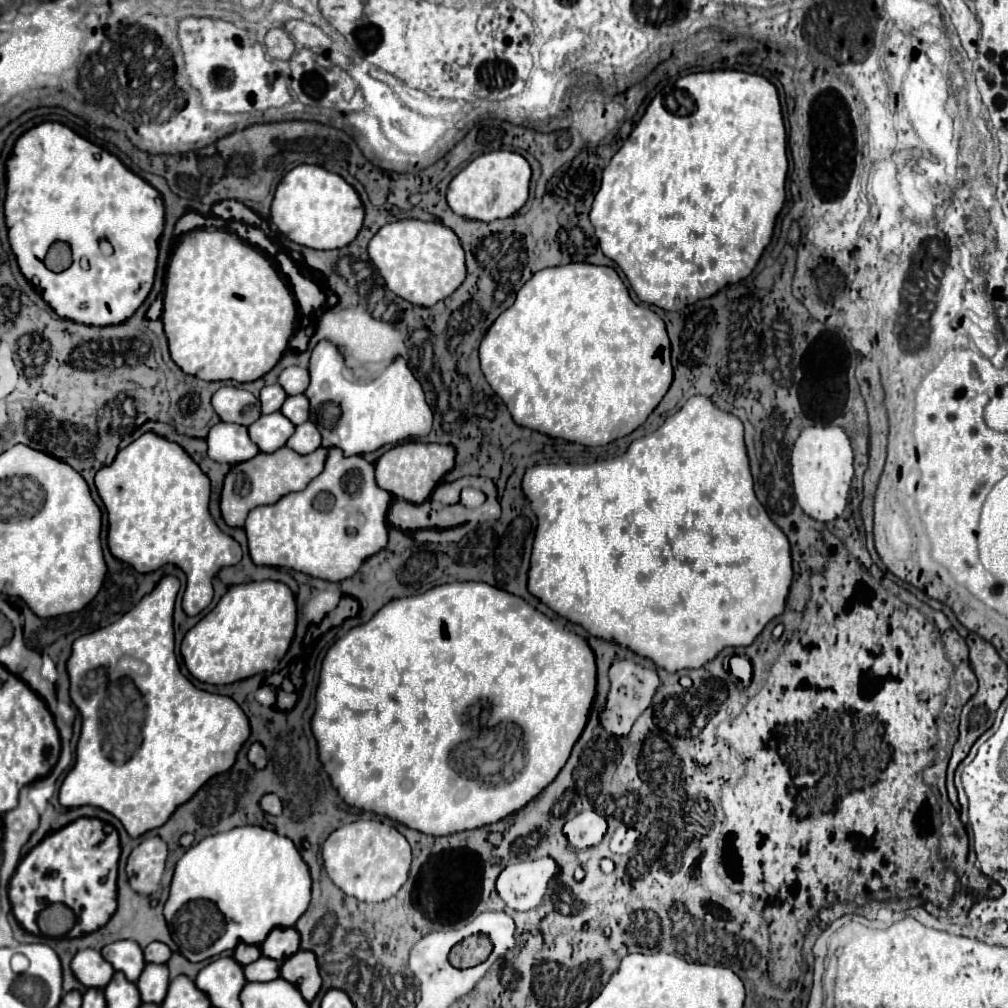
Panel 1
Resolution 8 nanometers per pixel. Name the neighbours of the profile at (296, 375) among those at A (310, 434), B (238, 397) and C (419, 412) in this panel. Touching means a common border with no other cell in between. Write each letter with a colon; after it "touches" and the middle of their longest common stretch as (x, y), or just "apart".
A: apart
B: apart
C: touches (309, 380)

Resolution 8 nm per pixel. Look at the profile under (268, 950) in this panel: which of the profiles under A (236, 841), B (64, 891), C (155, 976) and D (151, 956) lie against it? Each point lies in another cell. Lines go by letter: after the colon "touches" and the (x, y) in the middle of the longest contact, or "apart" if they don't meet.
A: touches (272, 930)
B: apart
C: apart
D: apart

